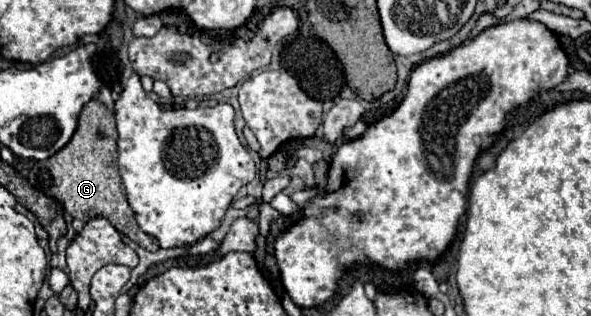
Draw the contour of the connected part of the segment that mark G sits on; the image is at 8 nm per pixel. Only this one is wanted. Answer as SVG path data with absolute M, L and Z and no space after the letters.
M91 99L89 103L85 103L85 107L81 109L81 115L79 115L77 131L73 133L71 141L61 151L57 151L53 157L35 163L33 169L29 171L29 183L41 193L45 191L47 197L57 199L73 219L89 221L89 219L101 215L101 217L109 219L111 225L119 233L127 235L131 241L139 243L141 247L145 247L149 251L159 249L157 239L139 229L139 225L133 217L133 211L127 205L125 187L123 187L119 167L117 167L115 117L113 117L113 113L109 113L109 109L101 101Z

